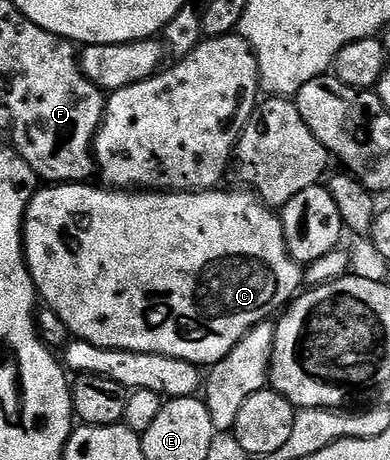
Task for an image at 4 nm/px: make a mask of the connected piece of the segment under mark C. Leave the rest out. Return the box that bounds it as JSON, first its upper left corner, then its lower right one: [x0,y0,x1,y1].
[22,183,304,367]

